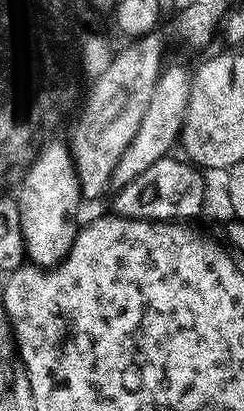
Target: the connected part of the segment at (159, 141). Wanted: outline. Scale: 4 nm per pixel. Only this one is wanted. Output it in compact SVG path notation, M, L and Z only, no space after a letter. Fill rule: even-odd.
M167 64L163 68L162 74L158 77L156 91L152 91L152 103L148 103L148 111L144 115L144 123L140 123L140 131L136 131L136 139L128 143L128 151L120 155L120 163L116 163L116 171L112 171L111 186L115 190L120 190L136 175L144 175L152 163L156 163L161 157L167 156L170 149L175 148L179 140L182 125L186 121L188 111L188 99L190 98L190 87L192 84L192 73L182 65Z

